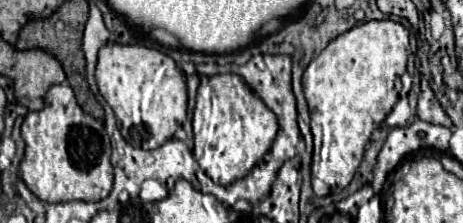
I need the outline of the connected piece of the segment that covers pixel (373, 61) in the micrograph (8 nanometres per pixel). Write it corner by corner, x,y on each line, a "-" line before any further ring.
370,20
334,38
308,64
302,76
302,86
310,110
310,129
313,136
311,183
316,196
339,193
348,186
362,162
366,142
370,140
372,132
384,122
398,100
398,94
402,90
400,78
406,72
407,60
408,30
392,20

